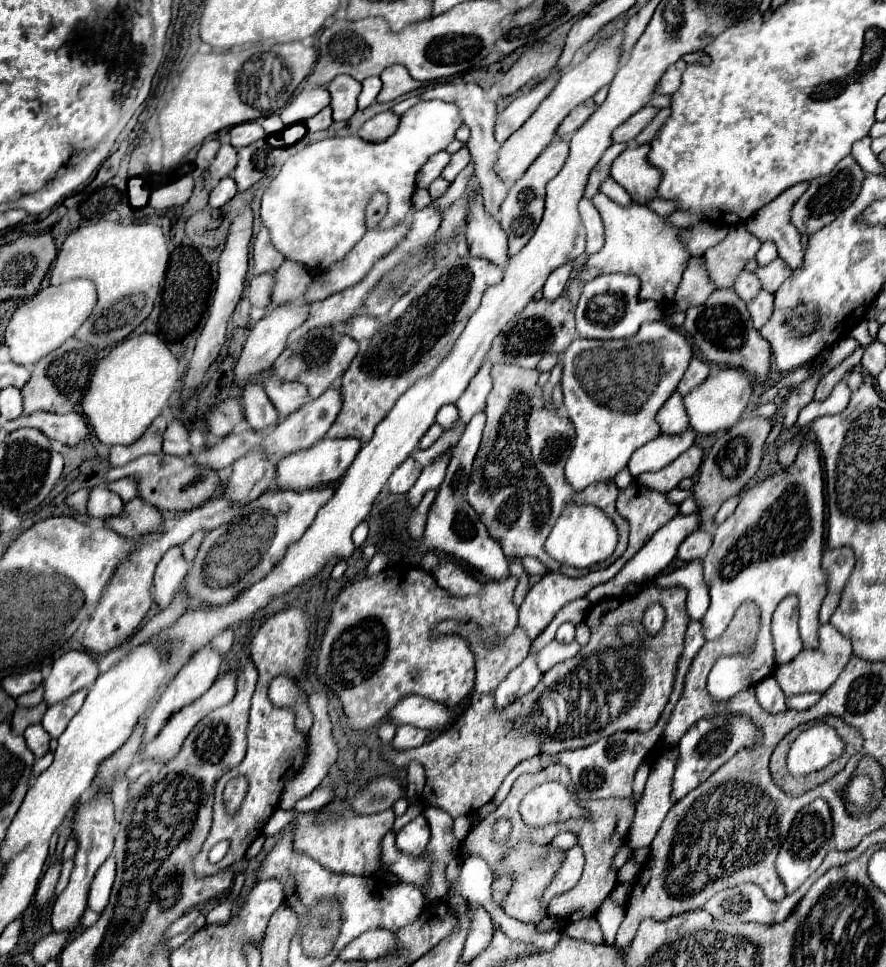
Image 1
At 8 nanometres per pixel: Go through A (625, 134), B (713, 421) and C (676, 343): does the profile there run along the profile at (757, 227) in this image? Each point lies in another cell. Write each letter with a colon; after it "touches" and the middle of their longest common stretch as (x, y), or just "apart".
A: apart
B: apart
C: apart

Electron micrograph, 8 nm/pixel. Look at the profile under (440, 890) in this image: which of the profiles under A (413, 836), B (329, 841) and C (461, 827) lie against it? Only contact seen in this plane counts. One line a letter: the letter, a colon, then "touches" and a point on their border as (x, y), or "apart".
A: touches (426, 845)
B: touches (380, 851)
C: touches (454, 833)

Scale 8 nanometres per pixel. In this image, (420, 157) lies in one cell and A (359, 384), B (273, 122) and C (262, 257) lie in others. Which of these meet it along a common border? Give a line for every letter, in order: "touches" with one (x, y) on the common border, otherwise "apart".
A: apart
B: apart
C: touches (272, 243)

